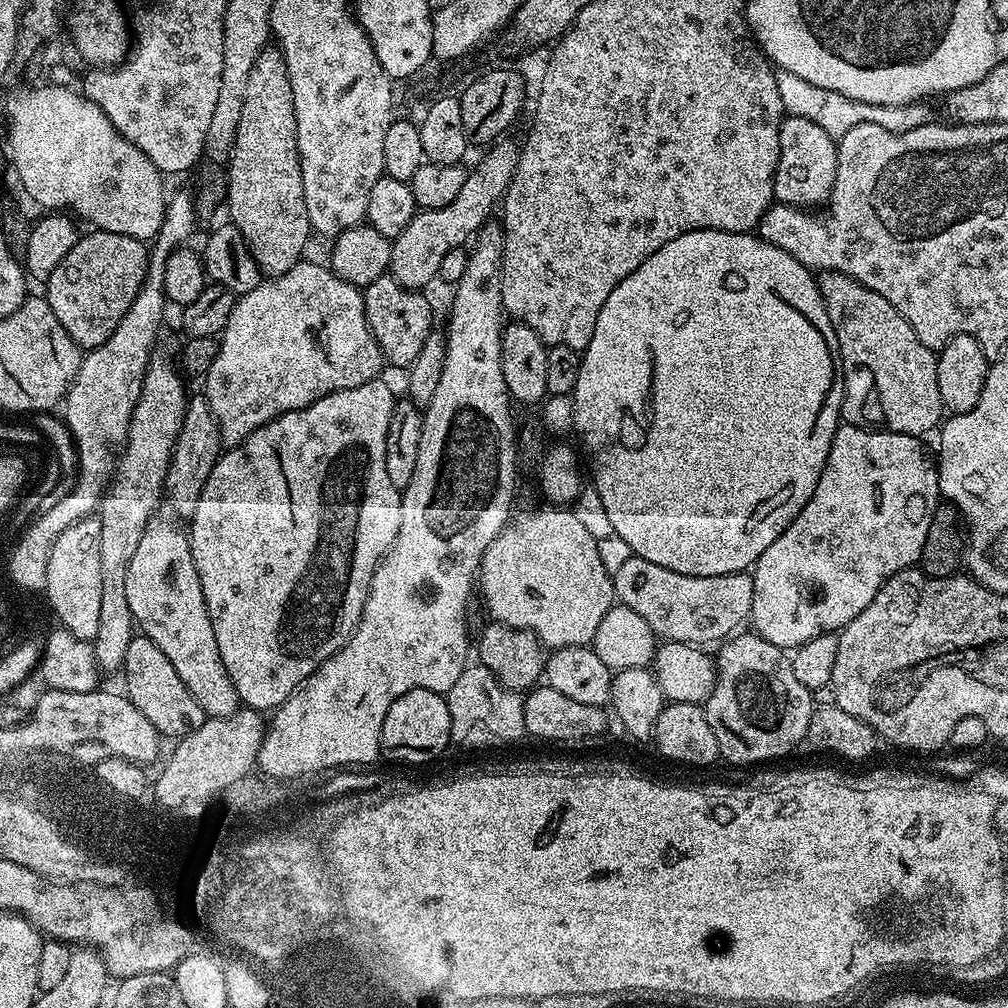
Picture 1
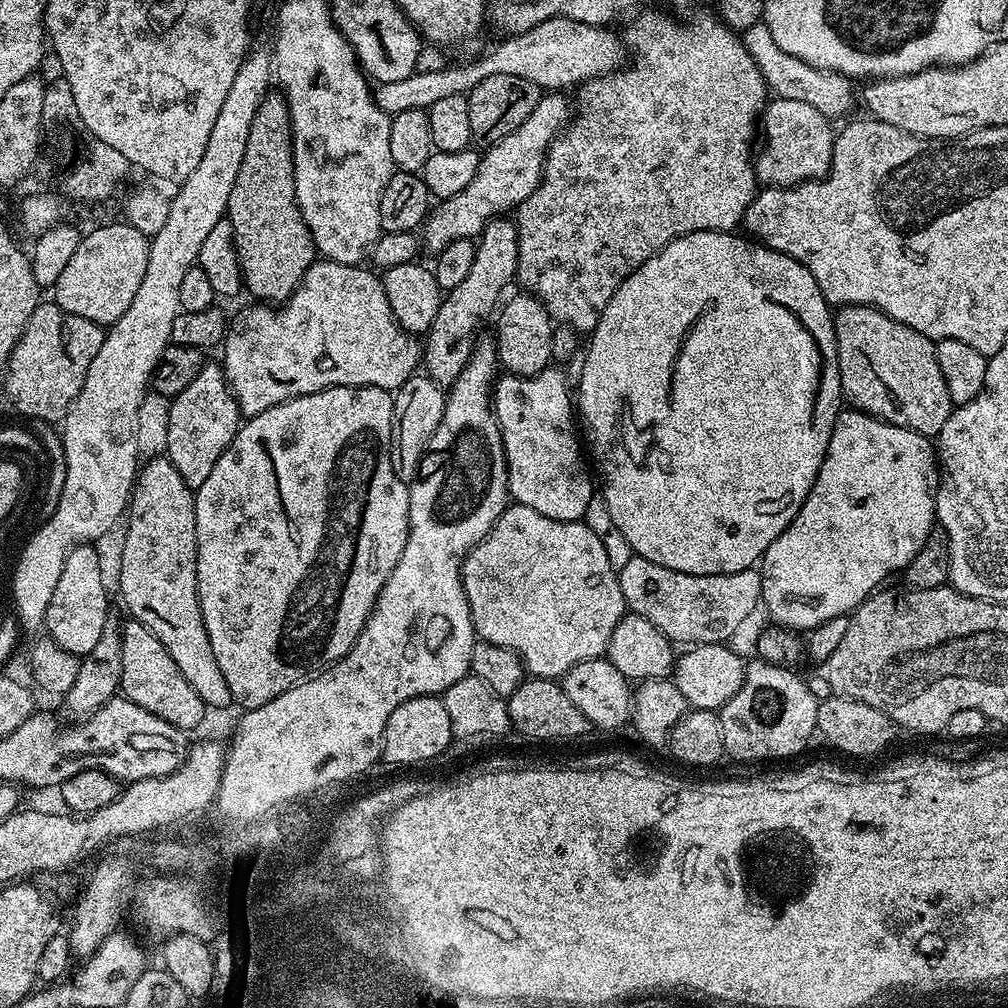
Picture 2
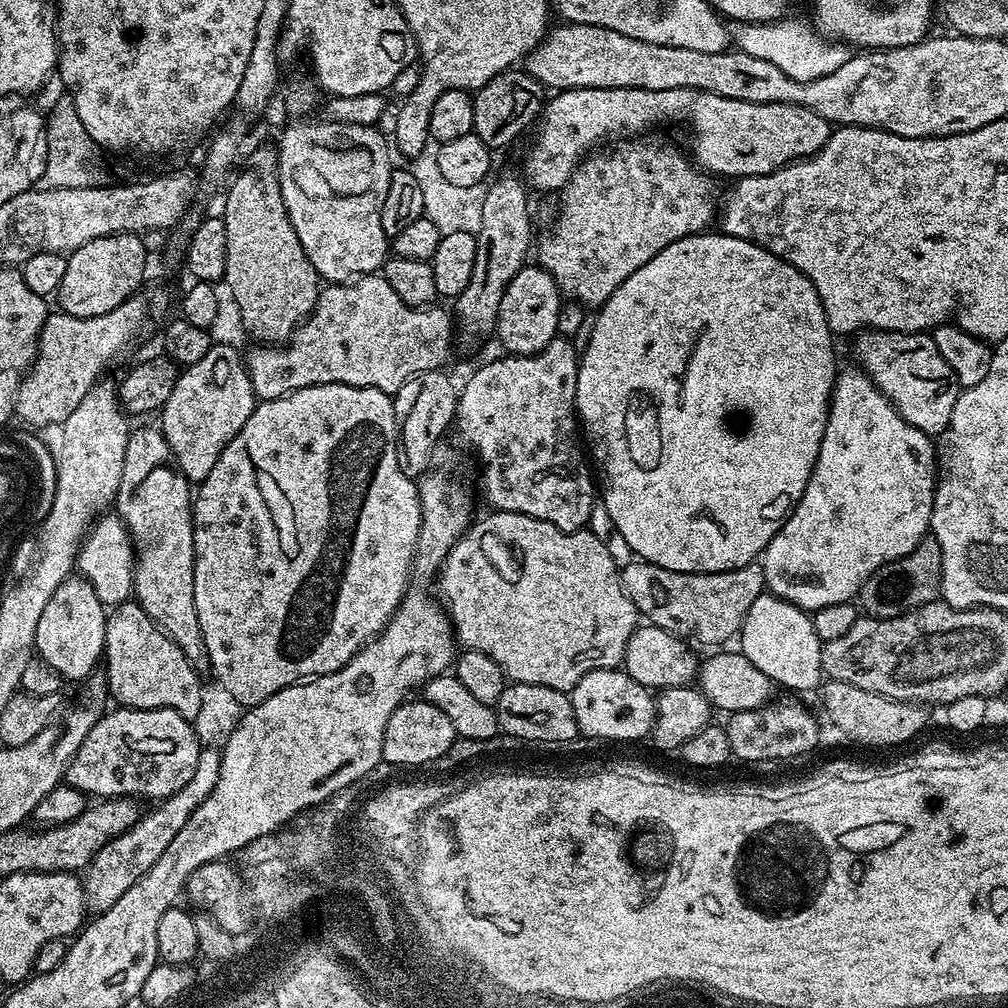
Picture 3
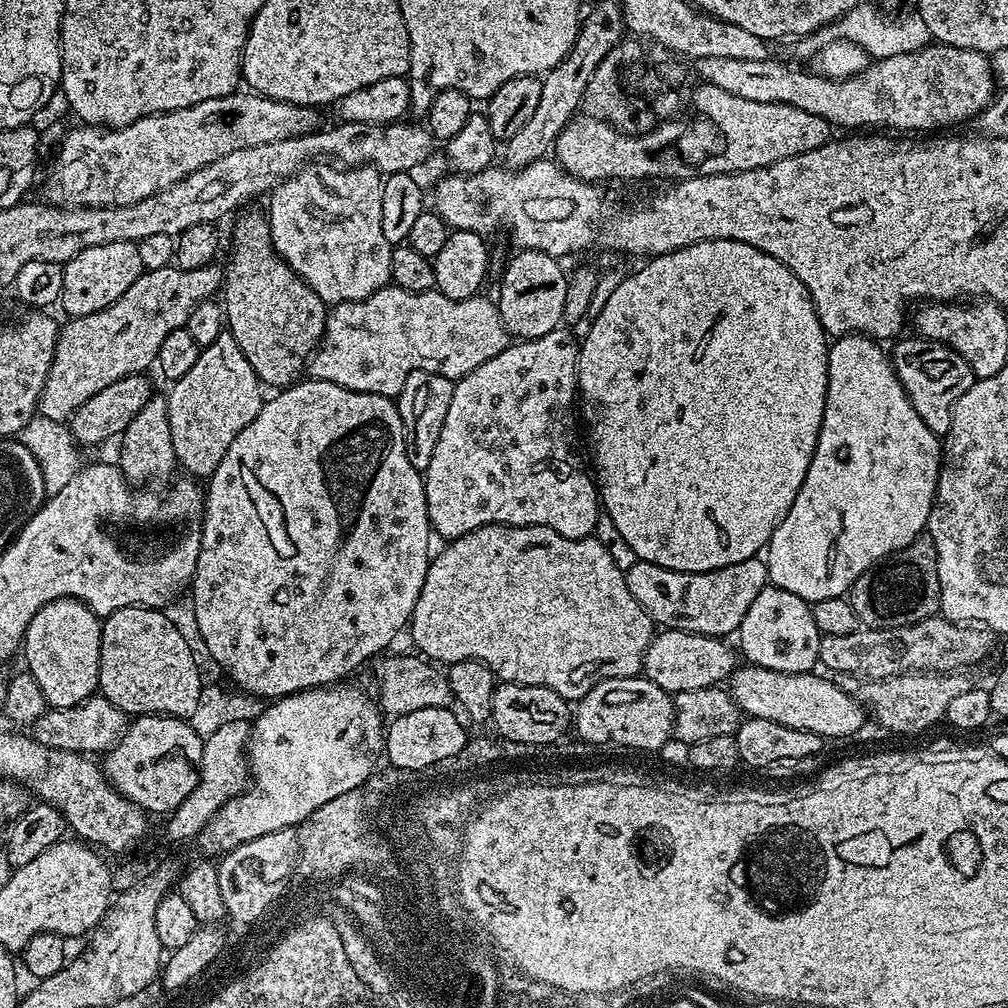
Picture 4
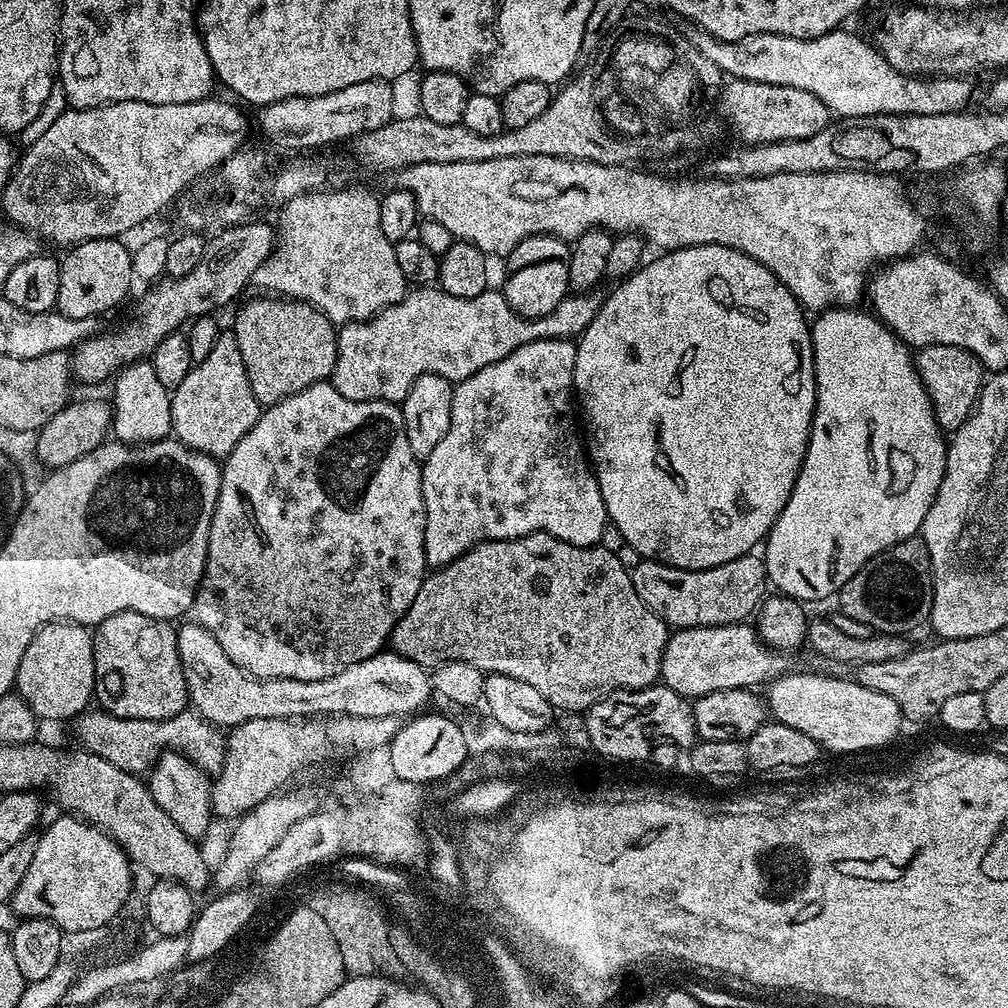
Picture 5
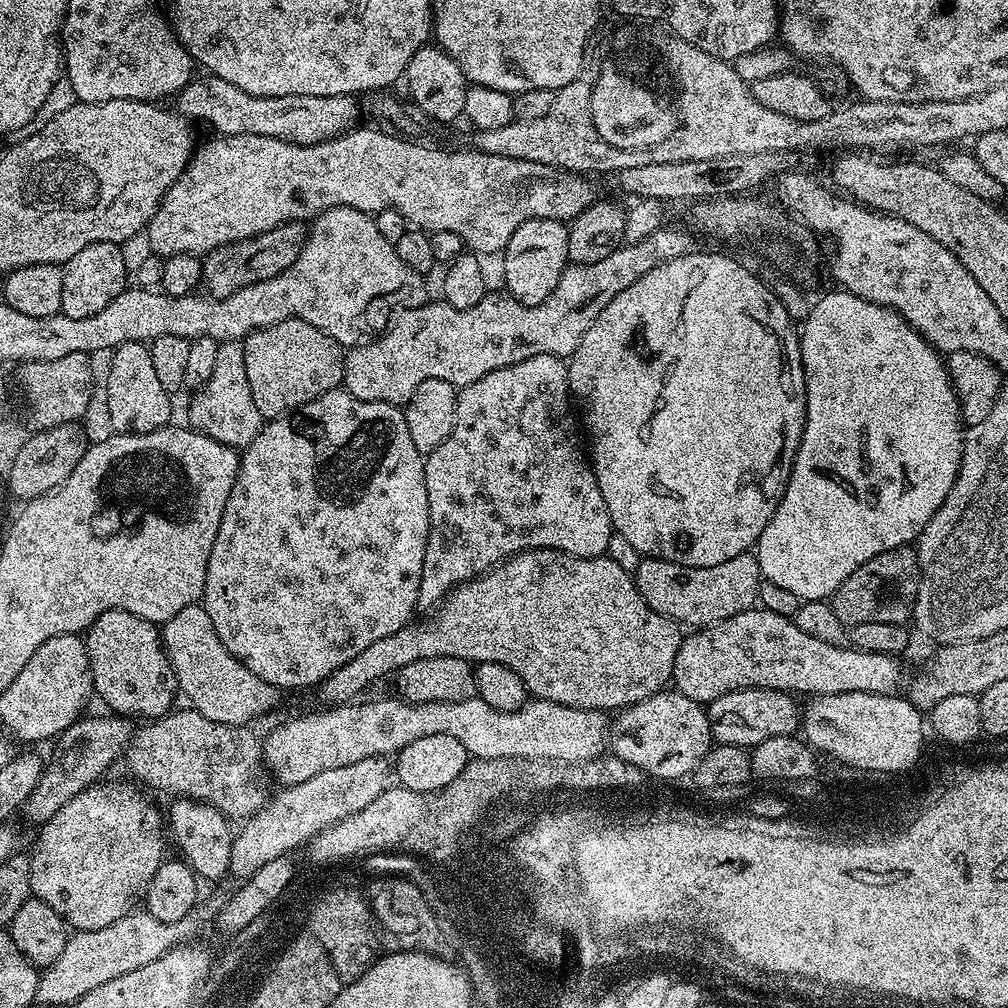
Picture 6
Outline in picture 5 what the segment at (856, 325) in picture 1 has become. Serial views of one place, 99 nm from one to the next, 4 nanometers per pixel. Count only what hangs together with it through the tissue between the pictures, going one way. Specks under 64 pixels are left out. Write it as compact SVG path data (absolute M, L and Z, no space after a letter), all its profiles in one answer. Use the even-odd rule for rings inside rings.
M926 346L915 353L914 363L920 374L920 381L928 391L937 422L945 433L960 429L972 415L980 389L984 387L986 369L974 354L958 346Z

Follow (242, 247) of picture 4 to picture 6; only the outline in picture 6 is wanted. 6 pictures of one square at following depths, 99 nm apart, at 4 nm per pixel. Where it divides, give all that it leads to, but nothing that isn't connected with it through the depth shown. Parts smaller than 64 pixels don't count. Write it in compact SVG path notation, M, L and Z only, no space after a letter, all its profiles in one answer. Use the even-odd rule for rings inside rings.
M297 319L283 320L277 324L256 329L249 336L245 336L242 343L246 354L246 378L250 378L254 406L258 406L258 414L262 414L265 421L274 420L278 416L287 416L306 402L327 392L333 392L343 385L345 349L322 330L310 326L310 322Z

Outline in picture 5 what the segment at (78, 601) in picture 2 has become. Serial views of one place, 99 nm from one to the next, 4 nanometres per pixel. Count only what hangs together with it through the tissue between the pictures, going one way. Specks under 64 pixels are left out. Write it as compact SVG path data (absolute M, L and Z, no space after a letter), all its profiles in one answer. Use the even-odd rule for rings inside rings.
M58 620L54 624L42 626L38 634L34 634L30 646L26 646L26 654L22 654L14 688L41 721L68 719L71 721L79 716L91 705L88 703L93 703L96 690L92 632L83 624L73 624L66 620Z

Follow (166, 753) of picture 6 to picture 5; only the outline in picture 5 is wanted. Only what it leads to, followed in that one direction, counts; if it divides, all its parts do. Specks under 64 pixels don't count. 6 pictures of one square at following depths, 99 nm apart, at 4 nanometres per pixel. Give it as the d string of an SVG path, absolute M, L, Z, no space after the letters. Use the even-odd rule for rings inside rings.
M85 710L74 720L76 736L84 743L81 745L92 754L100 755L106 762L130 773L147 773L161 752L178 750L191 758L202 771L215 774L222 770L224 758L228 755L225 733L195 710L185 710L165 720L122 718L103 710L92 711Z

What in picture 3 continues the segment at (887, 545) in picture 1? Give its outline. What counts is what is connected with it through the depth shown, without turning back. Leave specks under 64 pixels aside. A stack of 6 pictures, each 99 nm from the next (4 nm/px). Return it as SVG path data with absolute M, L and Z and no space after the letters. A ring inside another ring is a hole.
M851 366L839 373L836 384L832 387L832 401L828 407L828 421L826 422L826 434L822 434L822 446L818 454L818 462L810 474L810 482L798 502L798 506L788 515L788 520L774 534L774 538L768 543L768 548L764 551L762 563L764 565L764 582L769 593L792 603L796 607L803 608L805 612L811 614L817 612L822 606L834 606L838 602L849 602L859 593L860 587L884 564L894 562L914 546L926 535L929 535L932 523L932 507L934 506L934 494L936 493L936 482L938 479L938 465L936 462L936 446L933 437L928 436L922 430L910 426L902 414L887 398L878 390L878 386L870 377L865 376L859 367Z

